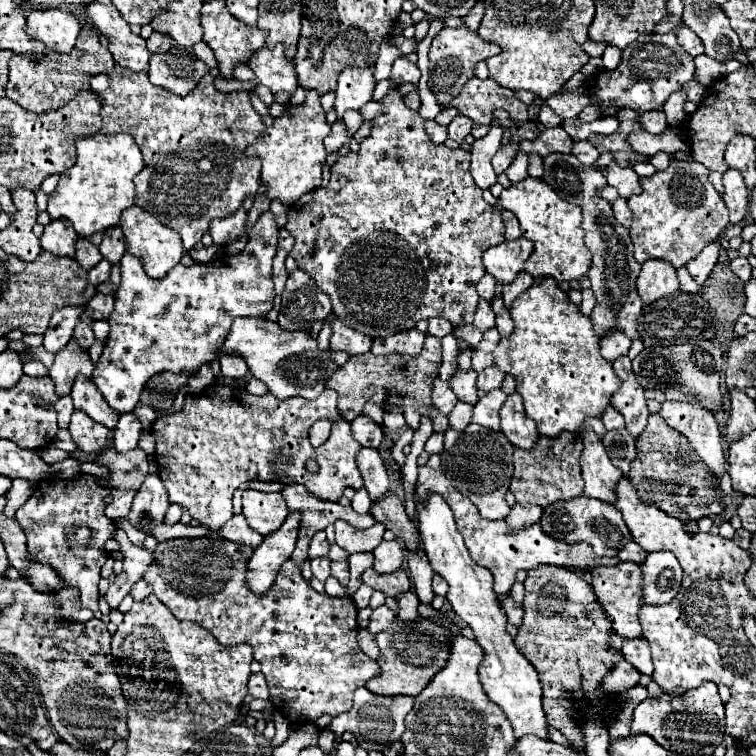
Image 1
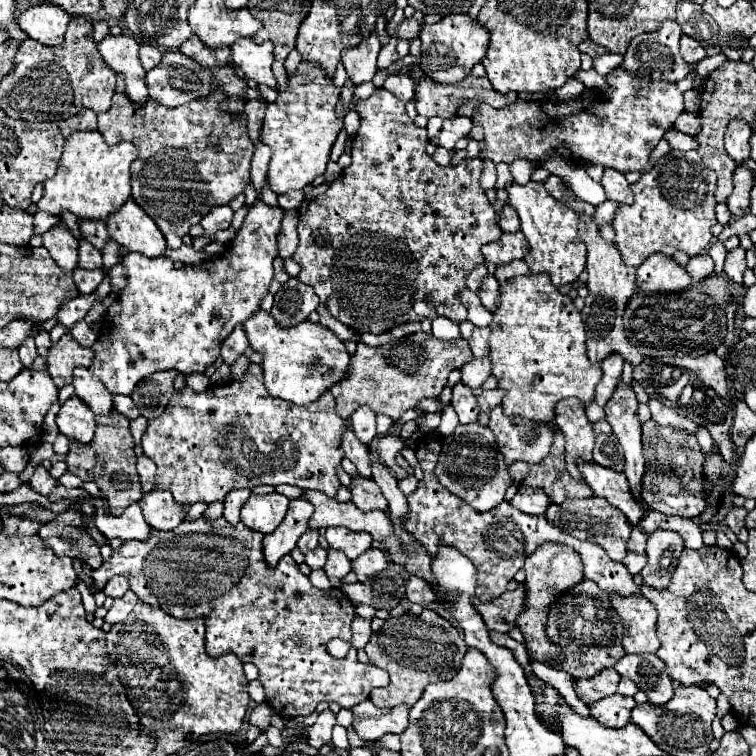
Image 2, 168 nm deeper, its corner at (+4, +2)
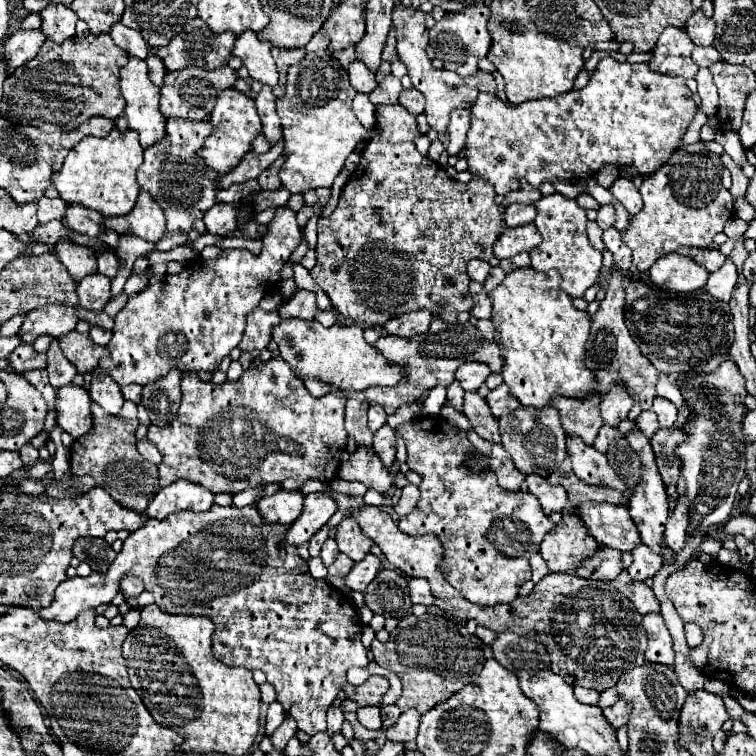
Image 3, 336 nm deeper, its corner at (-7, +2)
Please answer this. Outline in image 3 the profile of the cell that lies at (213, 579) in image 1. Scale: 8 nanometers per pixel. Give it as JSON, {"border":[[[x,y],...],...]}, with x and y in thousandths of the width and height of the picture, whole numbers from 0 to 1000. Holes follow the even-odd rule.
{"border":[[[280,669],[272,677],[225,680],[225,685],[220,688],[198,685],[185,701],[172,704],[143,757],[122,757],[114,765],[90,765],[77,775],[71,796],[63,804],[53,807],[53,815],[61,820],[69,817],[93,823],[108,807],[146,799],[148,791],[156,786],[156,770],[161,762],[185,762],[193,780],[204,786],[204,794],[214,810],[275,815],[286,828],[282,845],[291,841],[283,852],[283,860],[296,857],[296,862],[286,862],[286,870],[302,881],[344,884],[354,894],[354,902],[365,910],[368,929],[394,955],[394,963],[405,971],[418,971],[423,966],[431,966],[431,939],[444,926],[447,915],[455,913],[458,921],[474,934],[503,934],[505,921],[516,910],[516,902],[508,894],[489,894],[481,907],[463,907],[463,902],[458,899],[458,886],[463,881],[484,881],[484,862],[476,847],[479,823],[474,807],[471,802],[466,802],[466,791],[460,794],[460,788],[455,788],[450,780],[434,775],[431,767],[413,765],[405,741],[394,735],[389,722],[381,722],[381,728],[378,722],[373,725],[378,701],[378,696],[352,693],[349,688],[344,688],[344,680],[336,669]]]}

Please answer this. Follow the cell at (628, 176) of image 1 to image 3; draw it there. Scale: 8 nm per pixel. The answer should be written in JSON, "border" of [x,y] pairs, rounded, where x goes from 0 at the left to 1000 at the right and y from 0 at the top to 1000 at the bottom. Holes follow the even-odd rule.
{"border":[[[817,233],[812,238],[812,243],[807,246],[807,254],[831,278],[833,286],[839,286],[849,278],[849,262],[847,262],[844,249],[836,243],[836,238],[831,238],[825,233]]]}

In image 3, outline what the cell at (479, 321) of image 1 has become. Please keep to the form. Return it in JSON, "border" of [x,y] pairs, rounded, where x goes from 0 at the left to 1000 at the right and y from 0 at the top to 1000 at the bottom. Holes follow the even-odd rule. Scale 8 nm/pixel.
{"border":[[[622,373],[622,392],[627,394],[624,418],[630,418],[630,421],[648,421],[651,418],[651,399],[648,399],[640,378],[632,376],[632,373]]]}

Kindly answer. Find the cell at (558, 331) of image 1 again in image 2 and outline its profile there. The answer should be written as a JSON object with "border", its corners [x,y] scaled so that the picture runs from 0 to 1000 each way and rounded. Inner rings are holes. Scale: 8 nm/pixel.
{"border":[[[700,362],[700,365],[684,365],[671,370],[668,376],[660,378],[660,397],[657,397],[657,407],[652,410],[652,429],[649,434],[649,447],[647,447],[647,474],[649,474],[649,492],[652,497],[660,503],[660,513],[668,516],[668,532],[665,532],[665,542],[671,550],[689,550],[689,553],[700,553],[708,558],[729,558],[734,553],[731,540],[739,529],[745,526],[766,526],[771,534],[784,532],[784,521],[787,521],[787,511],[795,503],[795,487],[792,481],[782,481],[776,474],[776,463],[774,463],[774,431],[771,431],[771,421],[769,413],[758,405],[758,397],[747,389],[742,389],[729,373],[724,362]]]}

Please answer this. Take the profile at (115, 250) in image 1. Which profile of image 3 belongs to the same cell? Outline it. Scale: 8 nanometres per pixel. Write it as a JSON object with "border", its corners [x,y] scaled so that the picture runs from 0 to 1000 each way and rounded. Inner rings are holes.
{"border":[[[90,270],[90,278],[87,278],[87,286],[82,288],[85,299],[95,302],[98,307],[106,307],[106,310],[114,310],[119,315],[132,315],[140,302],[138,302],[138,286],[124,280],[124,278],[116,278],[106,270]]]}

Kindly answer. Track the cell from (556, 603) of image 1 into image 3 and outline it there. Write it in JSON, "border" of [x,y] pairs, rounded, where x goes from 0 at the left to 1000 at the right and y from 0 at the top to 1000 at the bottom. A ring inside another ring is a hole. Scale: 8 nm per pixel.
{"border":[[[751,672],[743,680],[746,690],[725,704],[714,720],[714,733],[722,741],[728,757],[757,757],[757,749],[762,749],[767,738],[786,733],[791,722],[770,696],[767,685],[762,685],[762,672]]]}

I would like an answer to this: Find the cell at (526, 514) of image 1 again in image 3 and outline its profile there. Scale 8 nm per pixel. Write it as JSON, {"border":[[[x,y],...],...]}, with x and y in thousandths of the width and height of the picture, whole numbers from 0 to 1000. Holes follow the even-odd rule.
{"border":[[[704,627],[704,630],[696,632],[696,640],[698,640],[698,648],[714,661],[717,675],[720,675],[722,680],[743,677],[743,675],[751,669],[749,648],[746,648],[743,643],[730,643],[730,640],[725,640],[720,630]]]}

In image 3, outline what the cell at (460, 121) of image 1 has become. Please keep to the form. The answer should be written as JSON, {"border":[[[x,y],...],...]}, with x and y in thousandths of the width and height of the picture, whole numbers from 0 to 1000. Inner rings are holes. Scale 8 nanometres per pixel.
{"border":[[[598,146],[595,164],[590,172],[590,180],[593,180],[590,201],[593,204],[598,204],[598,206],[608,204],[608,198],[614,196],[619,172],[622,172],[622,146]]]}

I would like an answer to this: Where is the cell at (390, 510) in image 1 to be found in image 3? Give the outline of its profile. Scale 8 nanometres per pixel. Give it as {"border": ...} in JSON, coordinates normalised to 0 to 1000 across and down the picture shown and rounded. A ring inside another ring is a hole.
{"border":[[[476,590],[460,611],[452,611],[447,619],[447,630],[460,638],[479,638],[484,646],[492,646],[508,656],[516,656],[521,646],[521,635],[516,624],[505,616],[503,606],[495,595]]]}

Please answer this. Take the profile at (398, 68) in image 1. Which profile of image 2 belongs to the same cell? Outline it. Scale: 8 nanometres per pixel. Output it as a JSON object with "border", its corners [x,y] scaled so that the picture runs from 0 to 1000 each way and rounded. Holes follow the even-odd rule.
{"border":[[[515,98],[507,116],[515,119],[517,124],[522,124],[530,135],[541,135],[549,122],[549,114],[546,114],[546,106],[541,103],[541,98]]]}

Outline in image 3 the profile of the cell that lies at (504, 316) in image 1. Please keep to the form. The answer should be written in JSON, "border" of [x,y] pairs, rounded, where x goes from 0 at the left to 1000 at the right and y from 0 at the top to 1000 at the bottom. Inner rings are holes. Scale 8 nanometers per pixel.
{"border":[[[661,352],[651,354],[651,357],[648,357],[648,365],[646,365],[646,368],[643,368],[643,373],[640,373],[643,386],[651,386],[651,384],[653,384],[664,370],[667,370],[667,365],[669,365],[669,362],[667,362],[667,357],[664,357]]]}

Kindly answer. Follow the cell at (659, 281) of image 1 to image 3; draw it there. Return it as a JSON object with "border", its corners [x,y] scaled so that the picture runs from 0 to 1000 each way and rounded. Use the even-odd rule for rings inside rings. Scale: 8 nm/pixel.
{"border":[[[894,333],[870,341],[857,365],[862,376],[892,386],[926,384],[934,378],[937,370],[937,360],[931,352],[921,349],[913,339],[902,339]]]}

